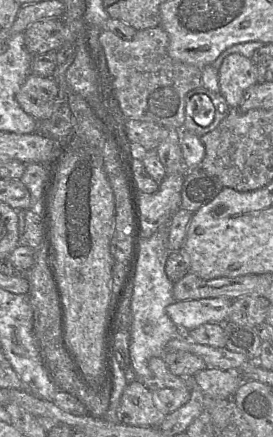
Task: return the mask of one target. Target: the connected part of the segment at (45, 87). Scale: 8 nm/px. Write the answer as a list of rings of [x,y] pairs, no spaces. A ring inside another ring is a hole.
[[[30,74],[16,94],[16,101],[25,113],[37,121],[48,119],[54,112],[58,86],[52,77]]]

